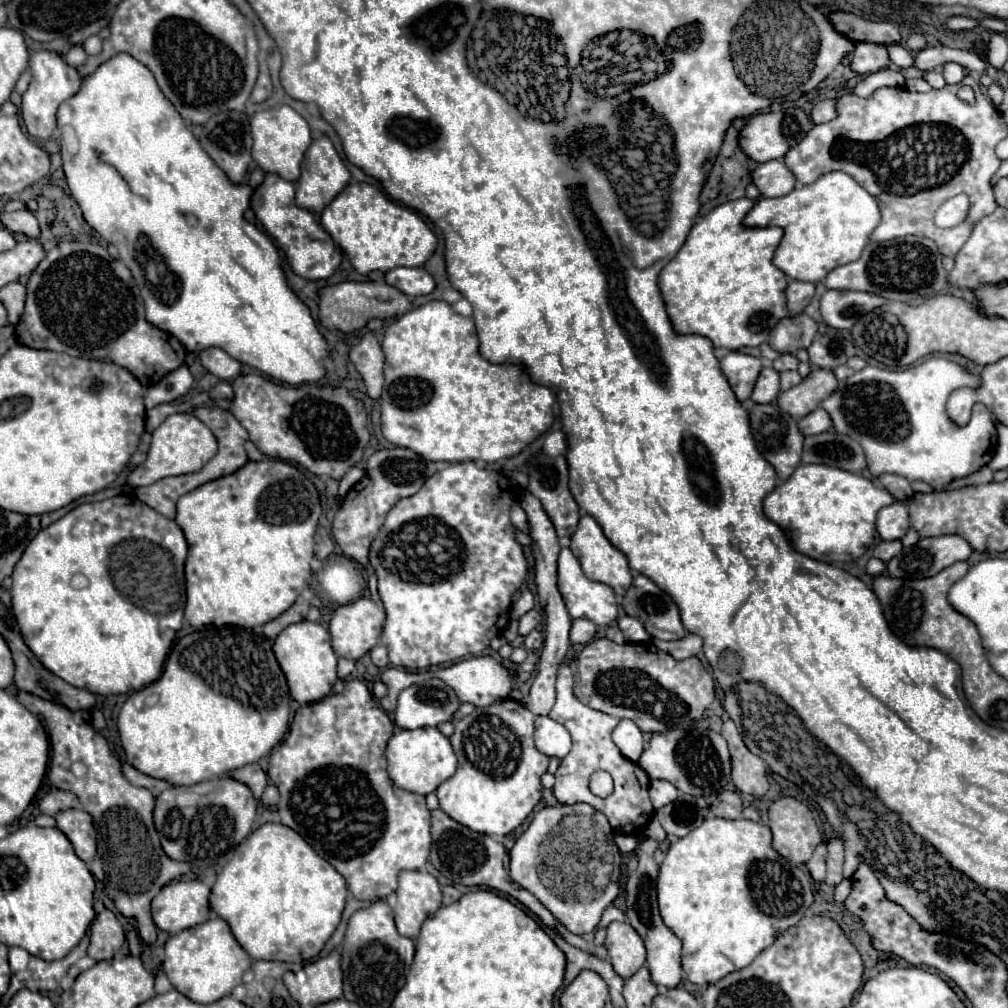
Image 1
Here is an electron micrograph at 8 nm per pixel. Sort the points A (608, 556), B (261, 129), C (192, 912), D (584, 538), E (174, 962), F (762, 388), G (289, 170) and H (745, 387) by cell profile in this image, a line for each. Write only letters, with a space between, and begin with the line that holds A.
A D
B G
C
E
F
H

